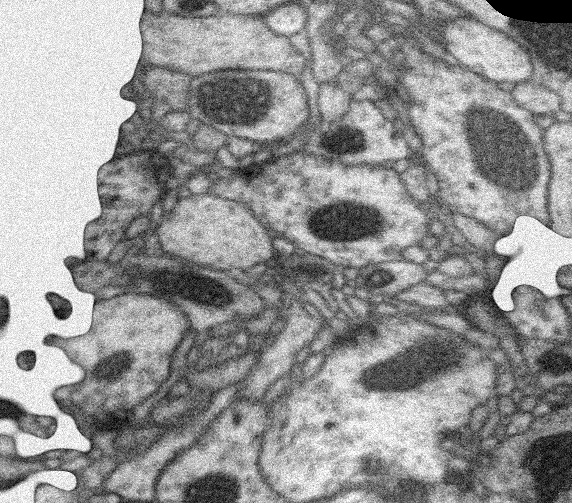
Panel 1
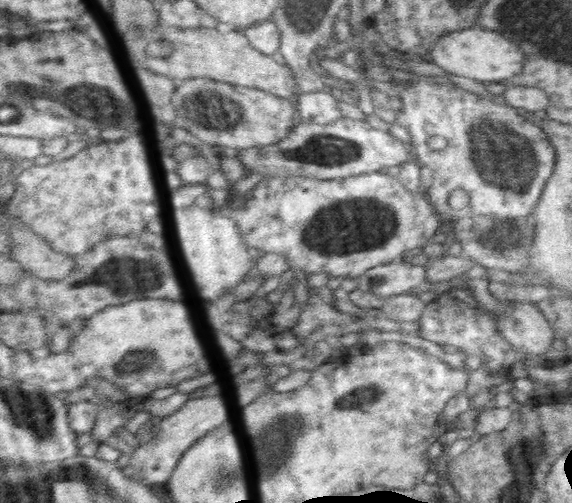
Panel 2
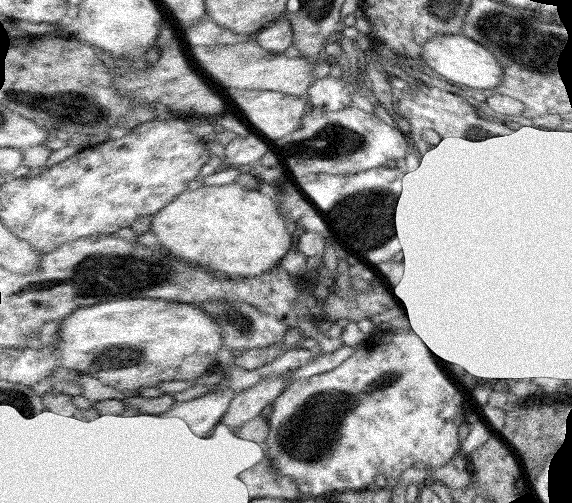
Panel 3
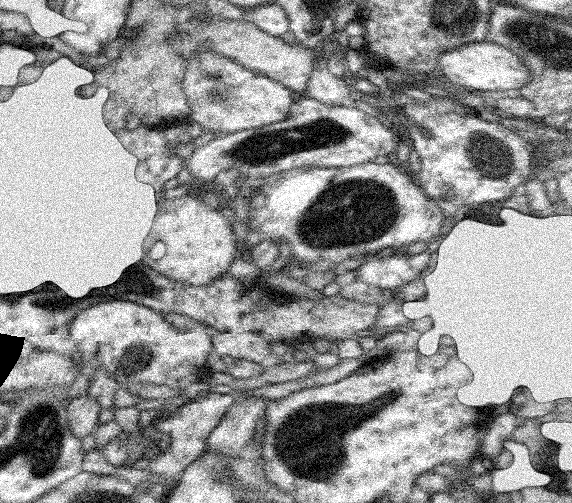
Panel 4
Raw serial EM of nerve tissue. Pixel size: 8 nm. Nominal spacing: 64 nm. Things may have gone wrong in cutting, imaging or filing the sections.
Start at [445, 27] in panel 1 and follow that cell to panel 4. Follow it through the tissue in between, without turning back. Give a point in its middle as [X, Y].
[482, 67]

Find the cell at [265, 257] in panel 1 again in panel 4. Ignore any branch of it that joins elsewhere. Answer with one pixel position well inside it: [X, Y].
[176, 237]

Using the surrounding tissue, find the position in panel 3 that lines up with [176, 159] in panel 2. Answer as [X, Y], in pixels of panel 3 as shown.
[219, 142]

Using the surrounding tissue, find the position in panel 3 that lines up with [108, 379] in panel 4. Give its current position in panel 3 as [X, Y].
[83, 372]

